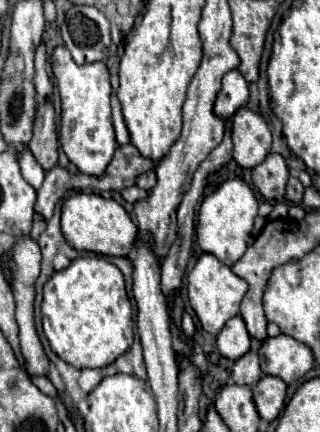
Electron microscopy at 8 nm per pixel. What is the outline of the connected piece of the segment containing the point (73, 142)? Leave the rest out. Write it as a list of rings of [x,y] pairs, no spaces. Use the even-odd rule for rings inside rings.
[[[65,46],[55,48],[51,56],[51,66],[61,92],[61,148],[83,174],[101,176],[117,148],[109,106],[109,70],[105,62],[77,66]]]

